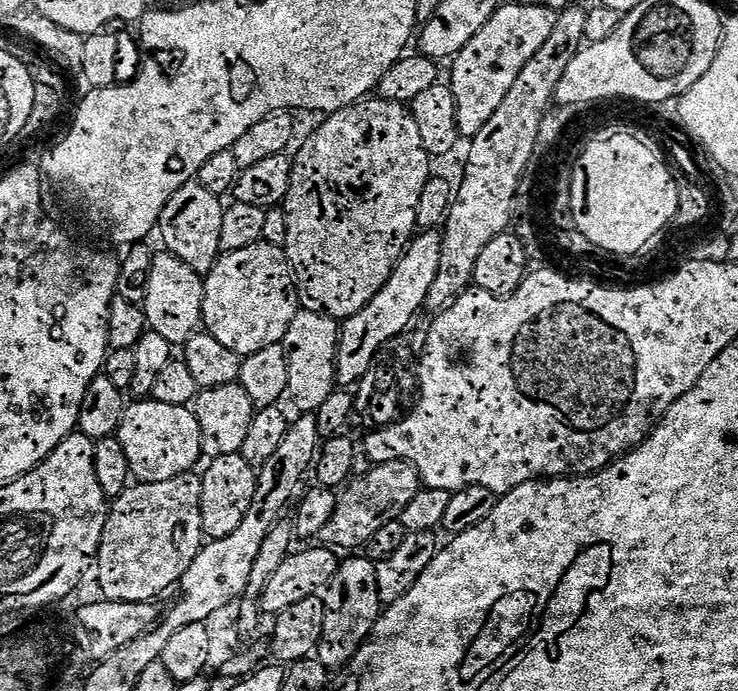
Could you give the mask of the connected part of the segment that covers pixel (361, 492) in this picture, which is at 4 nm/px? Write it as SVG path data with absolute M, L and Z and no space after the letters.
M395 460L377 464L369 469L361 480L353 479L339 493L334 516L330 518L330 522L319 525L321 545L341 550L340 548L356 548L367 540L375 541L380 536L379 532L387 524L395 525L400 519L402 510L410 506L414 494L418 491L418 473L414 465L406 460Z

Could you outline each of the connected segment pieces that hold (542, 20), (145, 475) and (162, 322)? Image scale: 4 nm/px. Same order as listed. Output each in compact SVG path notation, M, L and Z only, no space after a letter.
M518 2L501 3L500 9L493 14L490 22L466 42L466 46L451 61L452 80L450 87L456 103L456 117L460 135L464 138L476 136L490 118L506 102L506 94L518 82L518 74L526 70L526 64L542 50L546 38L556 25L557 13L542 6L522 6Z
M140 398L123 409L118 438L126 450L128 470L137 481L145 484L162 482L183 472L193 471L202 453L200 423L188 406L170 406L151 398Z
M166 250L153 255L150 266L150 280L146 286L146 298L143 302L144 318L149 329L156 336L166 338L173 346L183 346L201 331L204 318L204 282L205 277L190 270L186 262L177 256L171 256Z

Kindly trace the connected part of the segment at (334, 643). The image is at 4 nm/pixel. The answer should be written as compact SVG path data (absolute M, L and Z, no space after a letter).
M356 556L337 567L331 583L323 591L324 622L320 635L318 658L329 670L344 669L365 644L374 627L382 619L382 605L376 574L376 564L364 556Z

